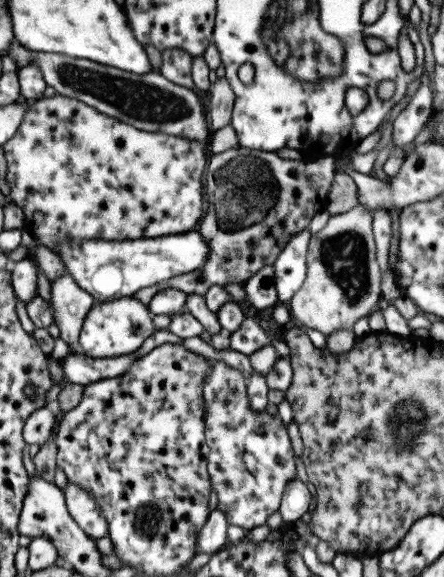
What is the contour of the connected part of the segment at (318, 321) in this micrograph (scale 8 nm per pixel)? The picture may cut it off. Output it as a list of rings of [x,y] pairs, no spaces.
[[[358,203],[348,212],[331,216],[324,228],[311,234],[306,280],[287,304],[291,317],[305,329],[318,330],[325,337],[338,330],[353,330],[358,320],[383,304],[382,270],[376,254],[373,214],[366,205]]]

